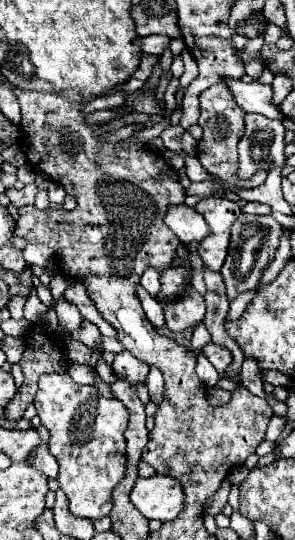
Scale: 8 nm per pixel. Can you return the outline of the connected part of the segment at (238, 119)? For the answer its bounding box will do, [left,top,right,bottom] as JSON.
[197,83,267,189]

